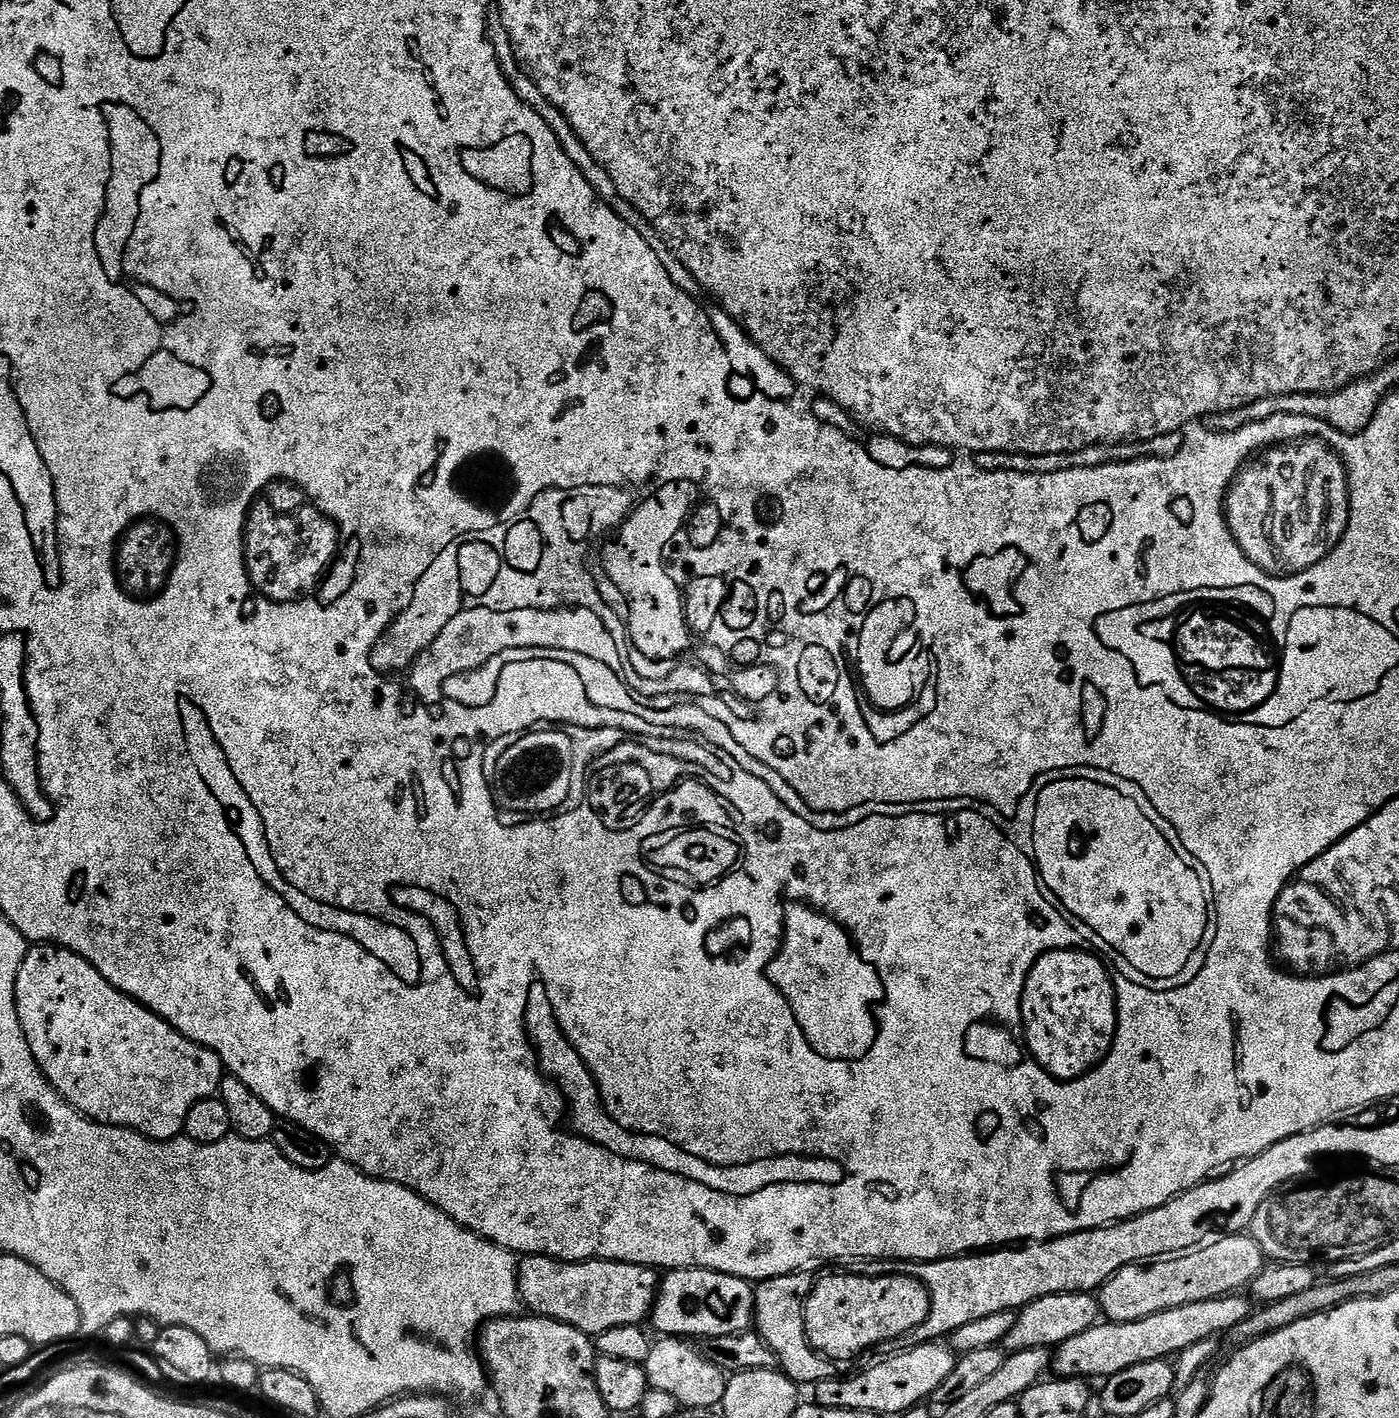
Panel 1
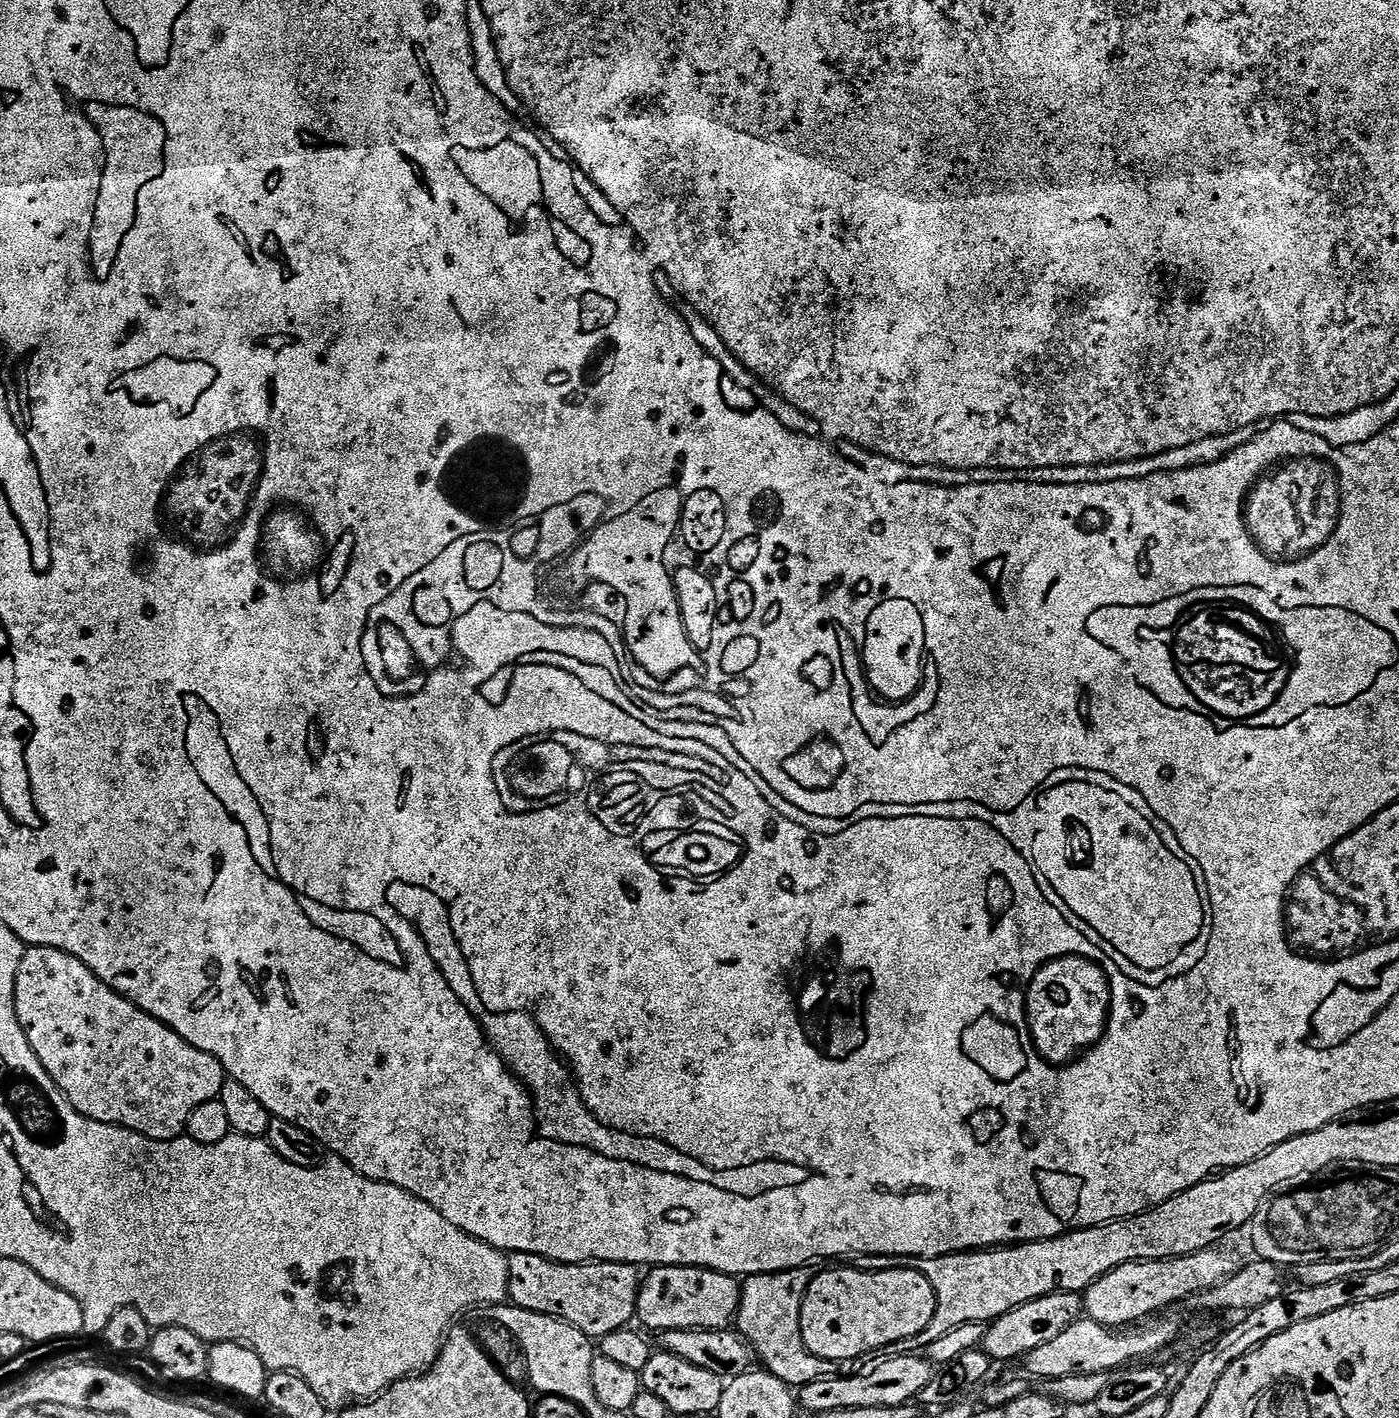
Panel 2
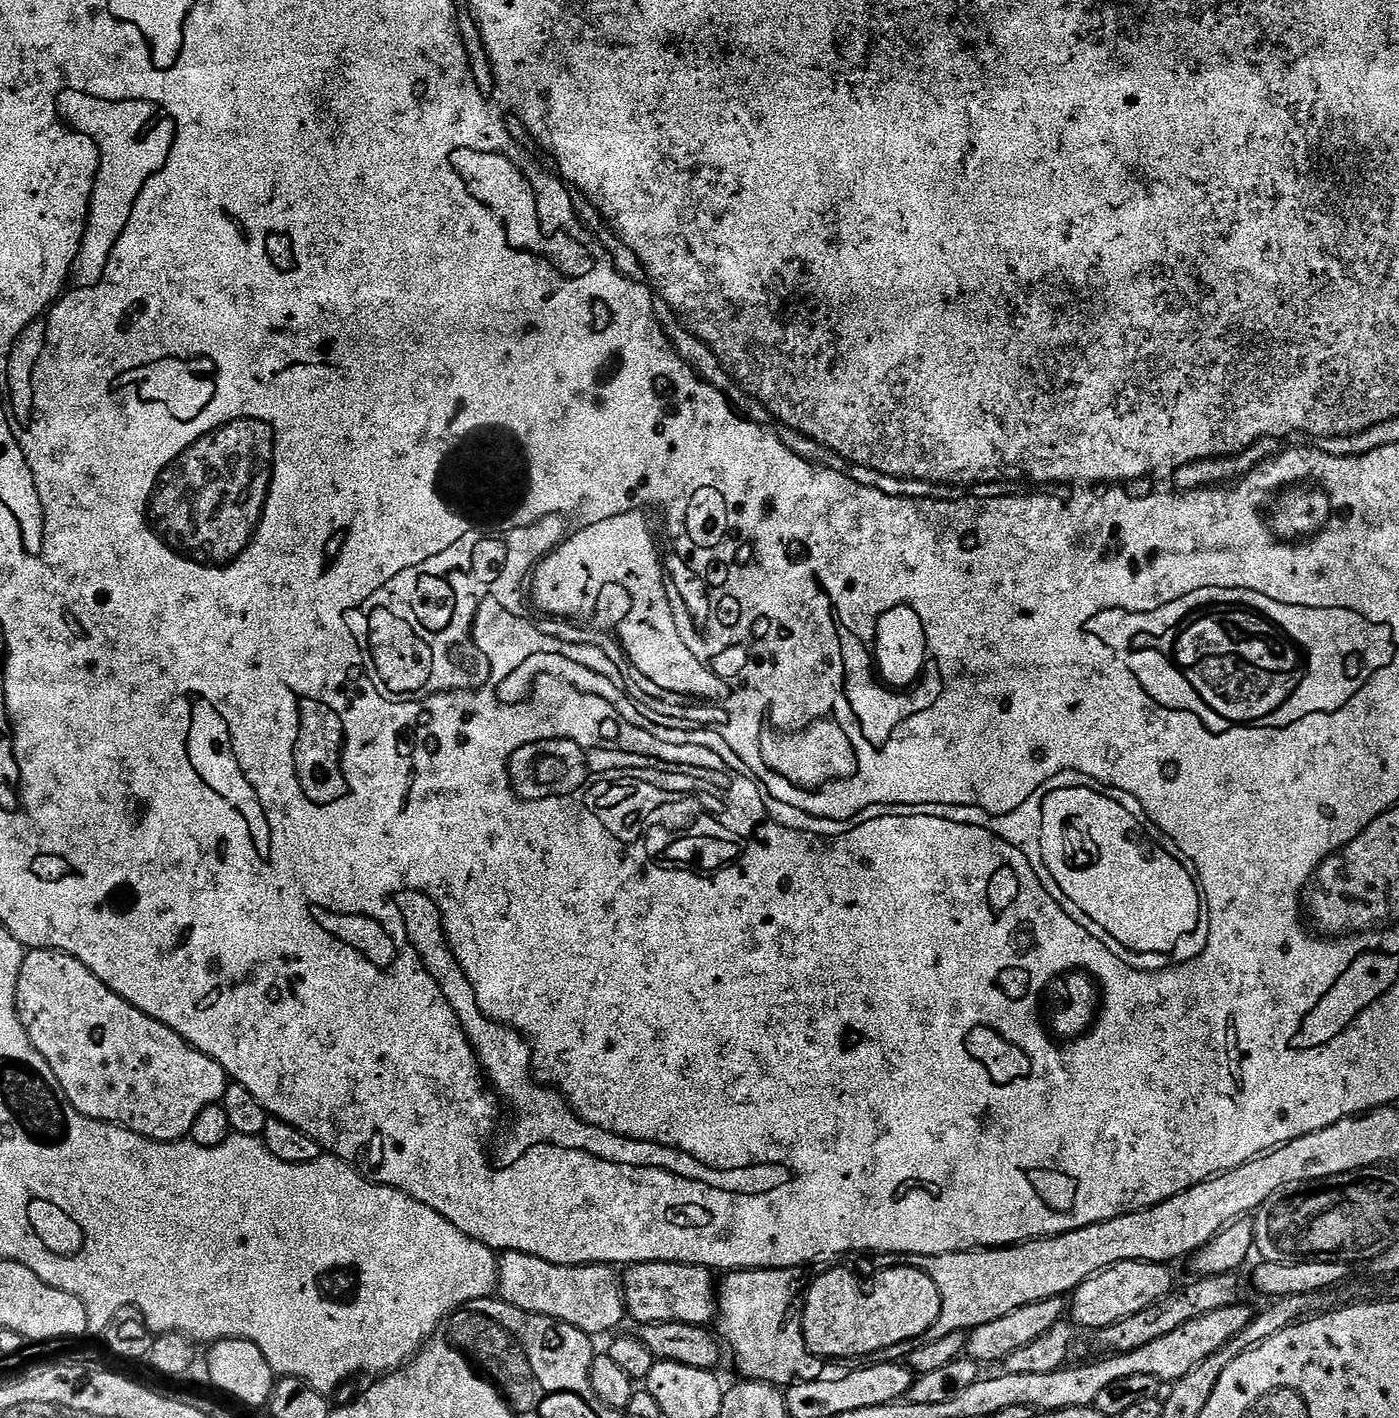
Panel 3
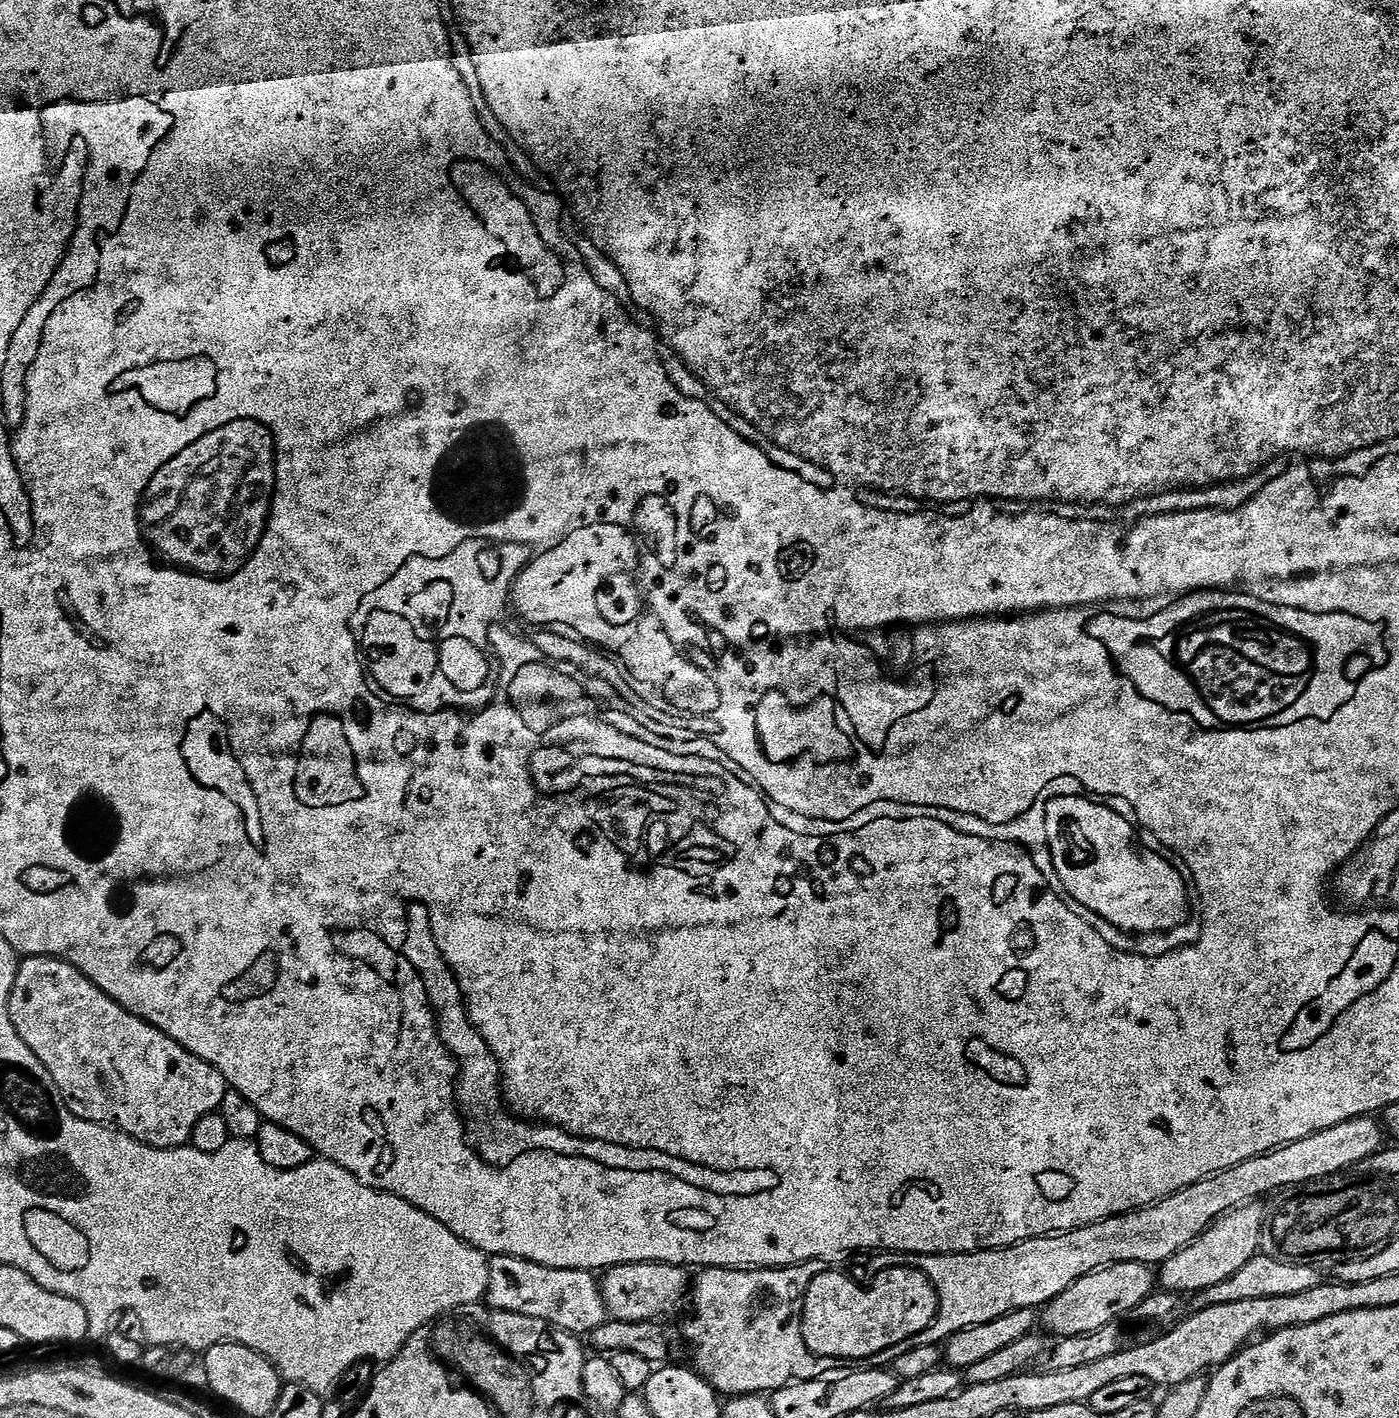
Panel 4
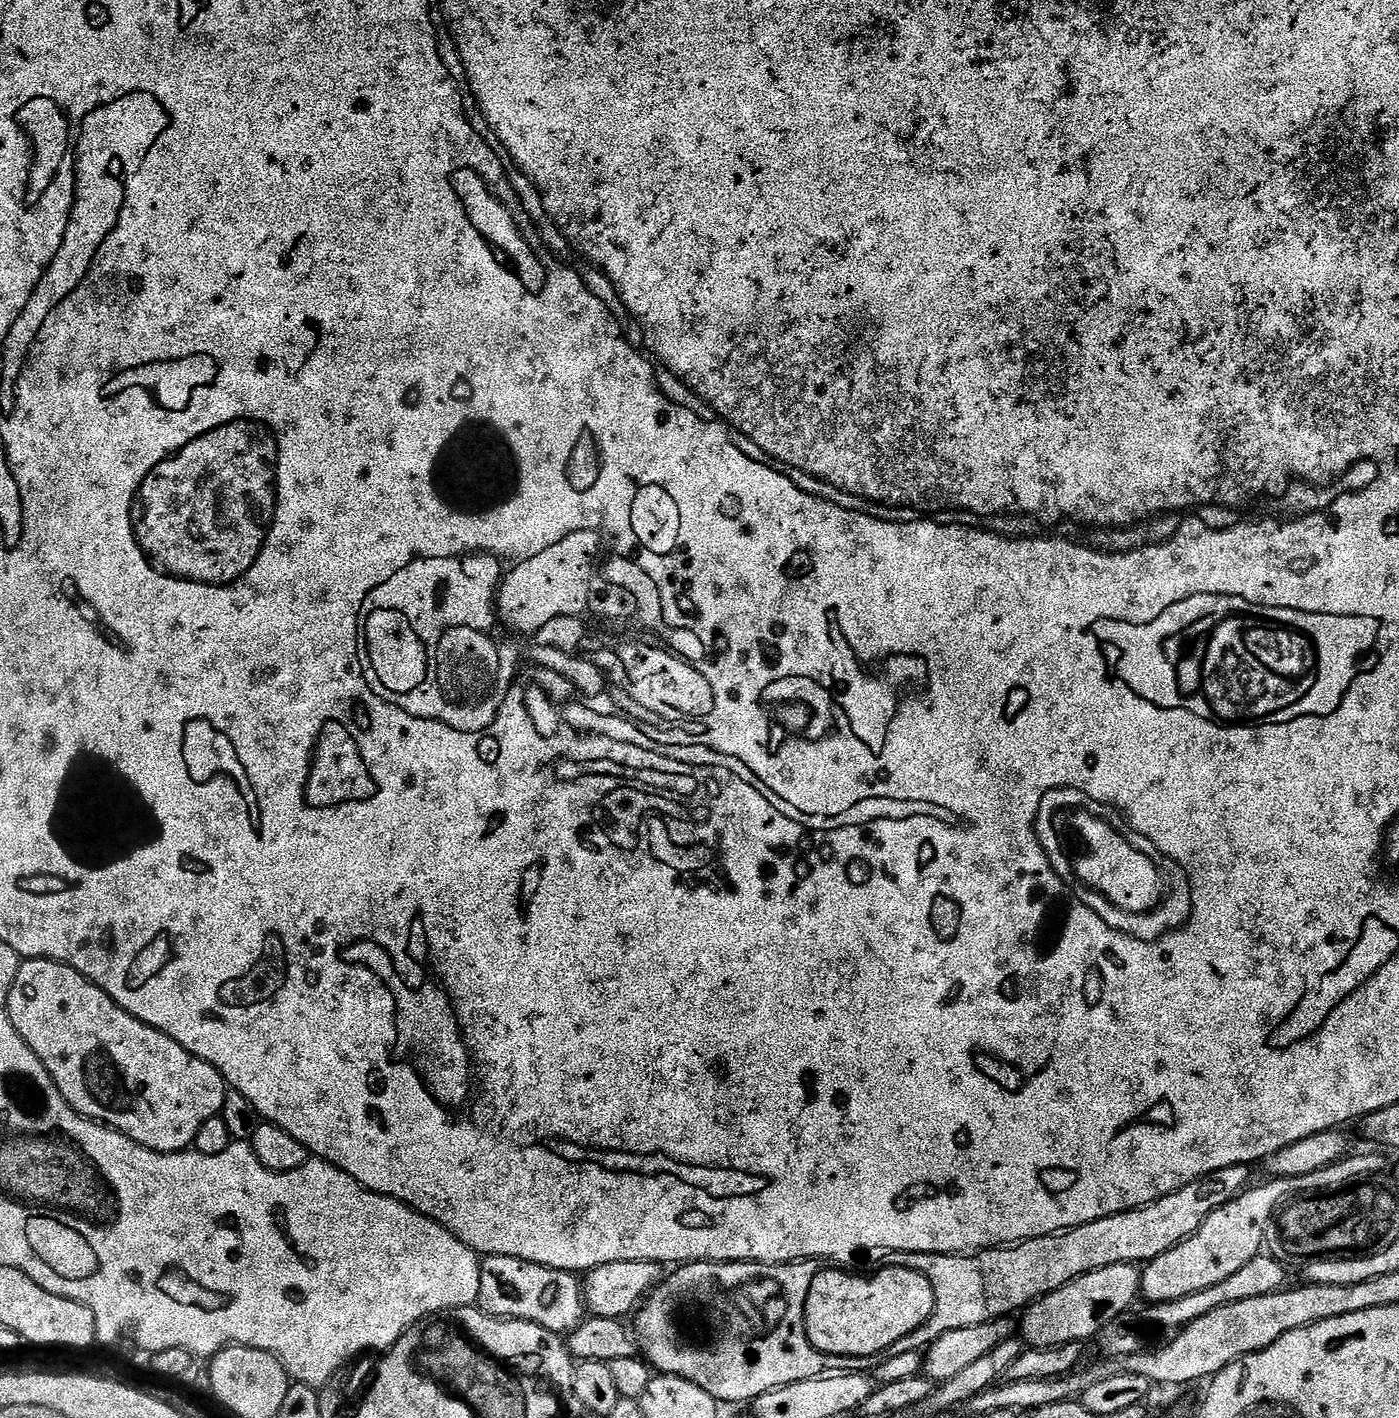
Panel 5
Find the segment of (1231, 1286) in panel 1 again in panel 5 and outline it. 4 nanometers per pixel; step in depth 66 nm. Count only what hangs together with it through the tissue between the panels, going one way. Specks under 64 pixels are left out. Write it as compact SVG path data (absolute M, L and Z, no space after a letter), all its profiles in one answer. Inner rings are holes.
M1111 1264L1102 1266L1102 1270L1094 1270L1090 1274L1082 1274L1074 1278L1066 1286L1054 1290L1050 1294L1041 1296L1033 1304L1029 1304L1023 1309L1024 1316L1024 1336L1033 1348L1049 1348L1059 1344L1075 1344L1077 1342L1088 1342L1088 1339L1099 1337L1100 1331L1110 1322L1121 1319L1125 1315L1124 1311L1135 1302L1136 1296L1141 1295L1140 1287L1141 1269L1135 1264Z

